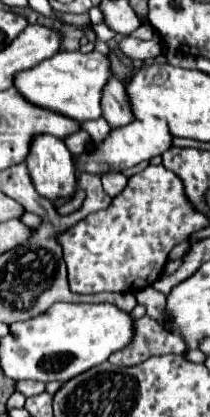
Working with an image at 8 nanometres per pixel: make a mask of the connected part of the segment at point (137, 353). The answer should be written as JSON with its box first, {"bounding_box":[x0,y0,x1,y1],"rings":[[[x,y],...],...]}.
{"bounding_box":[109,317,187,367],"rings":[[[141,317],[133,323],[133,341],[127,345],[127,349],[121,349],[109,357],[109,363],[127,367],[127,365],[139,365],[145,359],[153,355],[185,355],[187,345],[179,335],[167,333],[161,329],[161,325],[151,317]]]}

